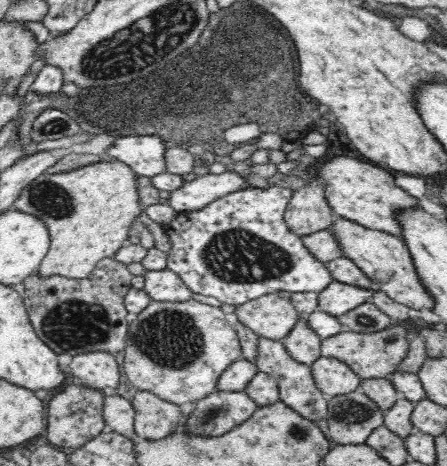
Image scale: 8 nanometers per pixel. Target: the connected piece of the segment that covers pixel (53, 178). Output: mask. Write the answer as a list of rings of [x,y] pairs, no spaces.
[[[109,157],[66,172],[47,173],[47,171],[28,183],[16,199],[16,208],[23,213],[33,214],[43,221],[51,234],[49,252],[42,259],[38,273],[40,277],[51,277],[59,274],[67,278],[86,278],[94,267],[104,258],[114,257],[123,247],[135,221],[139,220],[145,207],[141,205],[137,190],[137,175],[123,162]]]

